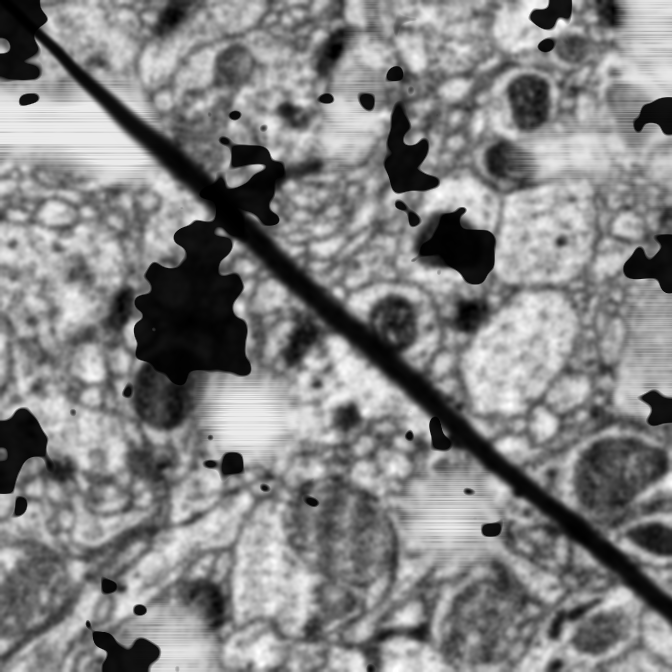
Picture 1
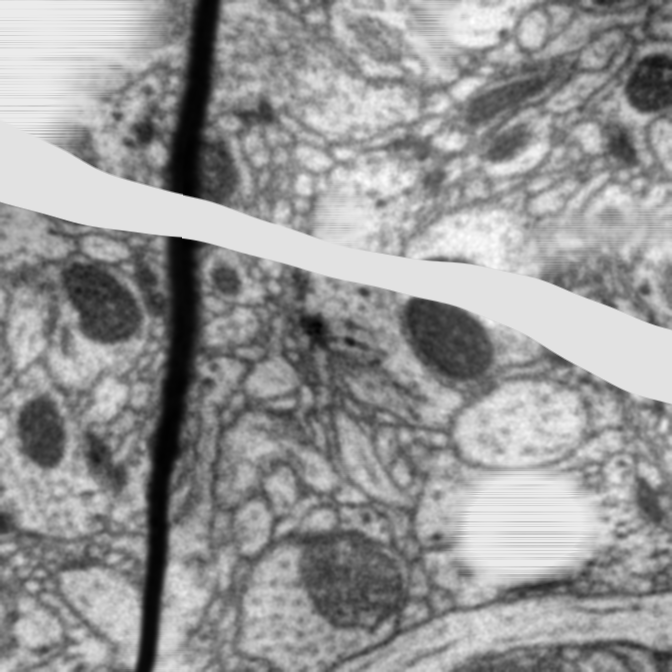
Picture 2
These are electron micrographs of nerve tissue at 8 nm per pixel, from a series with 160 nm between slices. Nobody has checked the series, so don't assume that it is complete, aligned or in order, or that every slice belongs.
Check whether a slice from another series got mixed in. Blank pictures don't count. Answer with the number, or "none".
none

